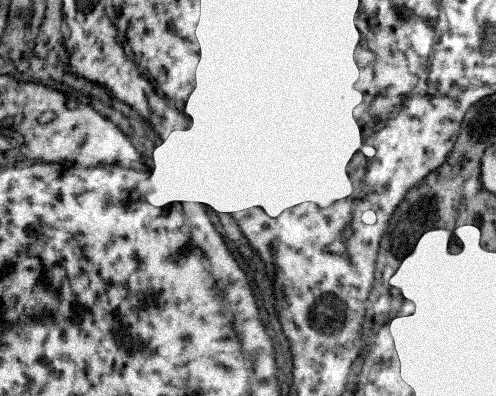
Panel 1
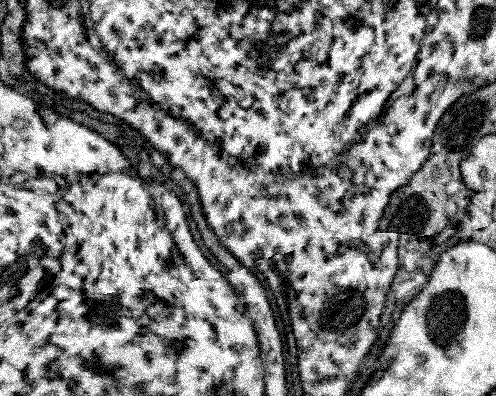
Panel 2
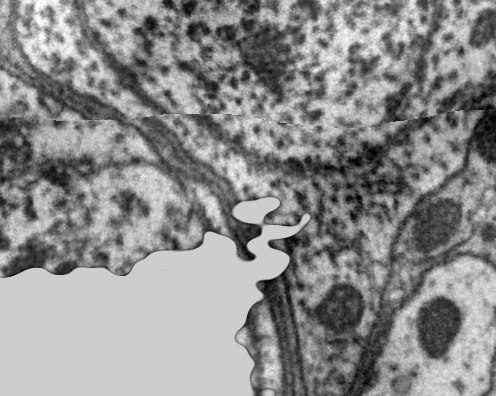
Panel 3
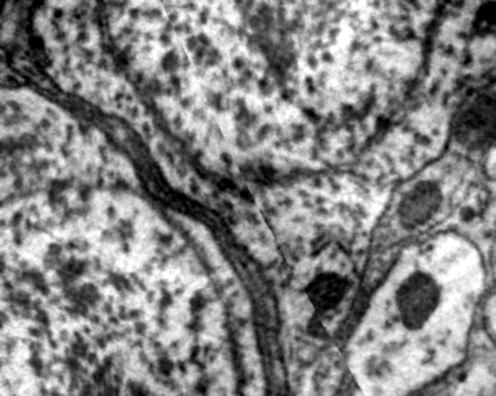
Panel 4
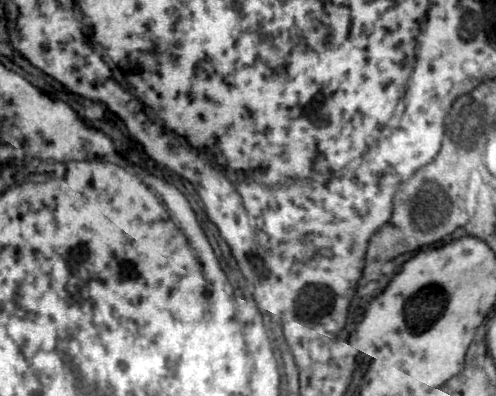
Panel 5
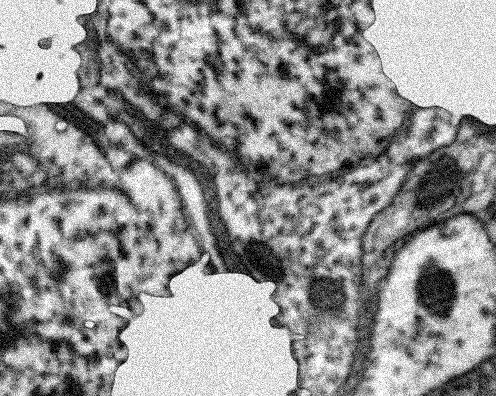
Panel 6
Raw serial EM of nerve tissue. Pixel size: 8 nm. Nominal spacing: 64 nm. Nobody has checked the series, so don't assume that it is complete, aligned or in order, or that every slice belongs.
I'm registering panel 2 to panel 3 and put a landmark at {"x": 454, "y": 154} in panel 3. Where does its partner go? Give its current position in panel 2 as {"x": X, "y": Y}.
{"x": 415, "y": 149}

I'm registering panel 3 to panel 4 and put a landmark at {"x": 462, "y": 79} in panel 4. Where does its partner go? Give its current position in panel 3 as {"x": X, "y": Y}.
{"x": 455, "y": 93}

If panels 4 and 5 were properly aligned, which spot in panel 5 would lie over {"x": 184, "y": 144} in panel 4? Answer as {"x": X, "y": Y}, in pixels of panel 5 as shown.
{"x": 167, "y": 117}

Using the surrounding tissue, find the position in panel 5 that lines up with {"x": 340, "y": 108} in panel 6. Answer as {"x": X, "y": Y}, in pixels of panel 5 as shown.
{"x": 324, "y": 114}

